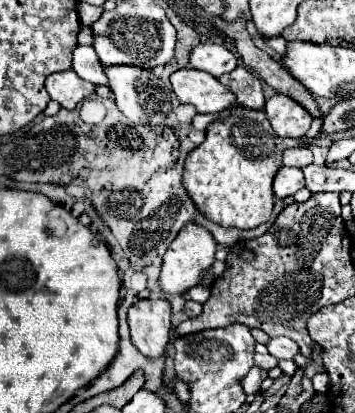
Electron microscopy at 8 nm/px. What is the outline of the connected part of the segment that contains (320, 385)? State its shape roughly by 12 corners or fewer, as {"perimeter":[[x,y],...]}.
{"perimeter":[[315,373],[313,387],[317,393],[327,395],[331,387],[327,373]]}

